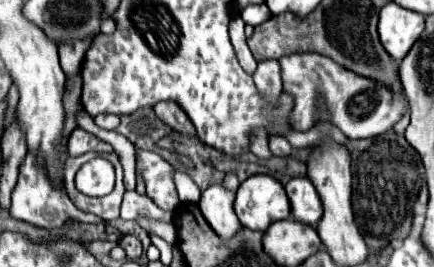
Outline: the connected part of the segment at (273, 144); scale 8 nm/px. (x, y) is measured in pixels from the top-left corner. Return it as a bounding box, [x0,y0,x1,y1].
[270,136,292,158]

